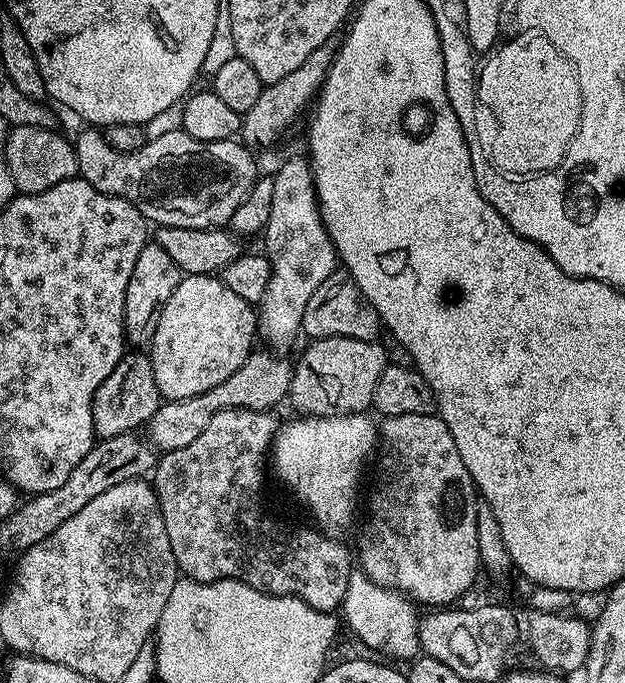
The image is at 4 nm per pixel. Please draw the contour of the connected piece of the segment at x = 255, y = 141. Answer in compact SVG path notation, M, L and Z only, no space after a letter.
M339 35L326 38L326 42L322 42L322 46L318 46L318 50L312 51L306 57L306 62L302 62L302 66L298 66L298 70L286 74L286 78L278 78L278 82L264 86L262 94L258 94L258 102L254 102L254 106L250 106L250 110L243 113L240 122L238 136L249 149L270 147L291 126L296 115L308 103L308 107L313 103L314 97L324 87L324 80L328 76L336 52L340 48L340 41Z

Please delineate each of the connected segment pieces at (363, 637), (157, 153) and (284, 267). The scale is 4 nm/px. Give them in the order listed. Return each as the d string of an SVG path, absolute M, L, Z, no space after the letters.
M363 570L353 571L350 586L346 588L342 613L344 612L344 620L348 623L349 630L372 651L369 653L379 654L393 661L411 662L417 659L421 651L420 620L418 615L416 616L416 611L417 605L404 593L378 586Z
M85 127L85 132L74 136L78 176L94 190L107 196L117 196L136 207L144 219L156 226L166 228L224 228L228 219L238 210L242 198L258 179L256 160L251 151L239 139L222 142L202 142L190 138L183 130L168 133L162 138L147 141L133 152L114 150L95 127Z
M307 159L288 160L272 176L274 182L274 202L270 205L270 222L264 227L262 241L263 251L266 253L272 277L266 286L266 294L258 305L258 332L269 349L284 350L299 337L302 332L302 314L306 314L306 302L330 278L332 272L337 271L338 257L334 246L330 242L330 236L326 234L326 226L320 217L320 206L316 203L316 183L312 177L312 166Z

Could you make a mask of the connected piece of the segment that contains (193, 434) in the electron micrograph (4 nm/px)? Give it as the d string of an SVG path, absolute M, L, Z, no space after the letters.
M253 350L246 358L246 362L242 362L242 366L234 374L230 374L230 378L226 378L226 382L222 382L218 386L214 386L214 390L206 390L206 394L198 394L194 398L186 398L185 400L169 400L161 403L160 408L153 414L151 420L146 425L146 436L149 441L161 453L173 452L182 446L190 446L190 442L194 442L194 438L198 438L198 434L202 434L202 430L206 430L206 426L210 426L210 418L214 418L214 414L218 414L222 410L230 410L231 408L249 408L250 410L258 410L259 412L267 412L275 409L275 404L280 404L289 399L292 391L292 369L293 361L290 359L283 360L283 355L277 354L272 350Z

